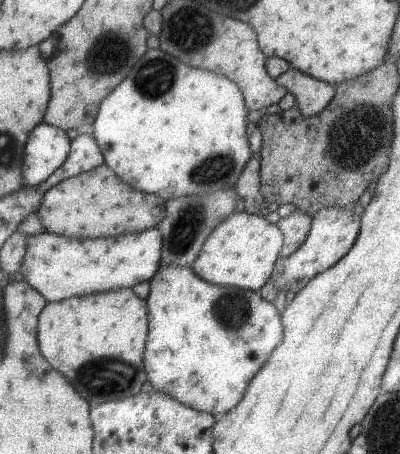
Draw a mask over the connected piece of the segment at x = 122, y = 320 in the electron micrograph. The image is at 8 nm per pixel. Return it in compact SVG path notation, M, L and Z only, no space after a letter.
M130 288L47 302L37 316L38 350L54 370L68 378L68 382L90 404L90 408L106 401L128 398L140 391L147 379L142 370L142 350L148 322L146 306L146 302Z

